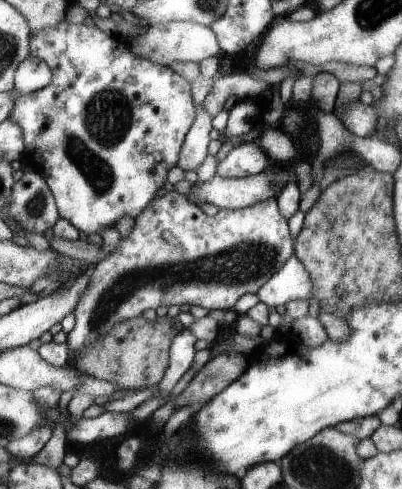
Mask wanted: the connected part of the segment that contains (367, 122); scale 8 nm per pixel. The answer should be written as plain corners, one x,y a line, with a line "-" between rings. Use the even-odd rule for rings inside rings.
360,100
353,102
351,105
340,107
334,113
339,116
344,126
356,136
373,136
378,128
374,106
364,104

